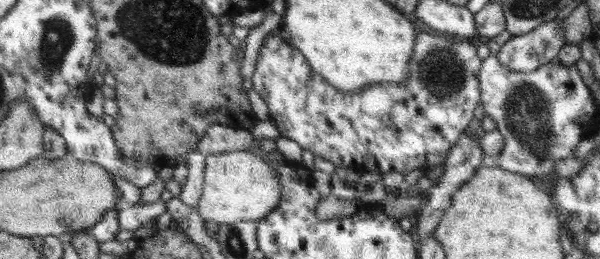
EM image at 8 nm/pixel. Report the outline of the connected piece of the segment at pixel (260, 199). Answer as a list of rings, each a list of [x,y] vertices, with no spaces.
[[[248,150],[226,151],[206,156],[202,197],[196,203],[200,217],[217,224],[260,221],[274,211],[282,197],[278,172]]]

